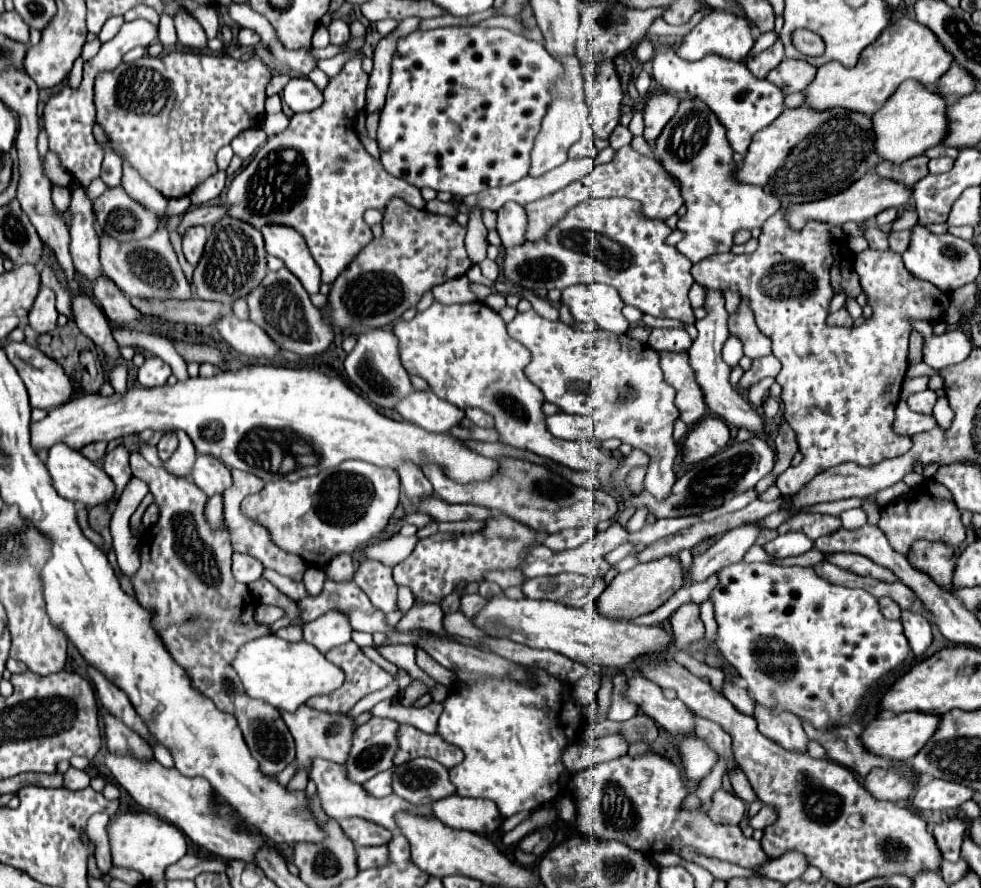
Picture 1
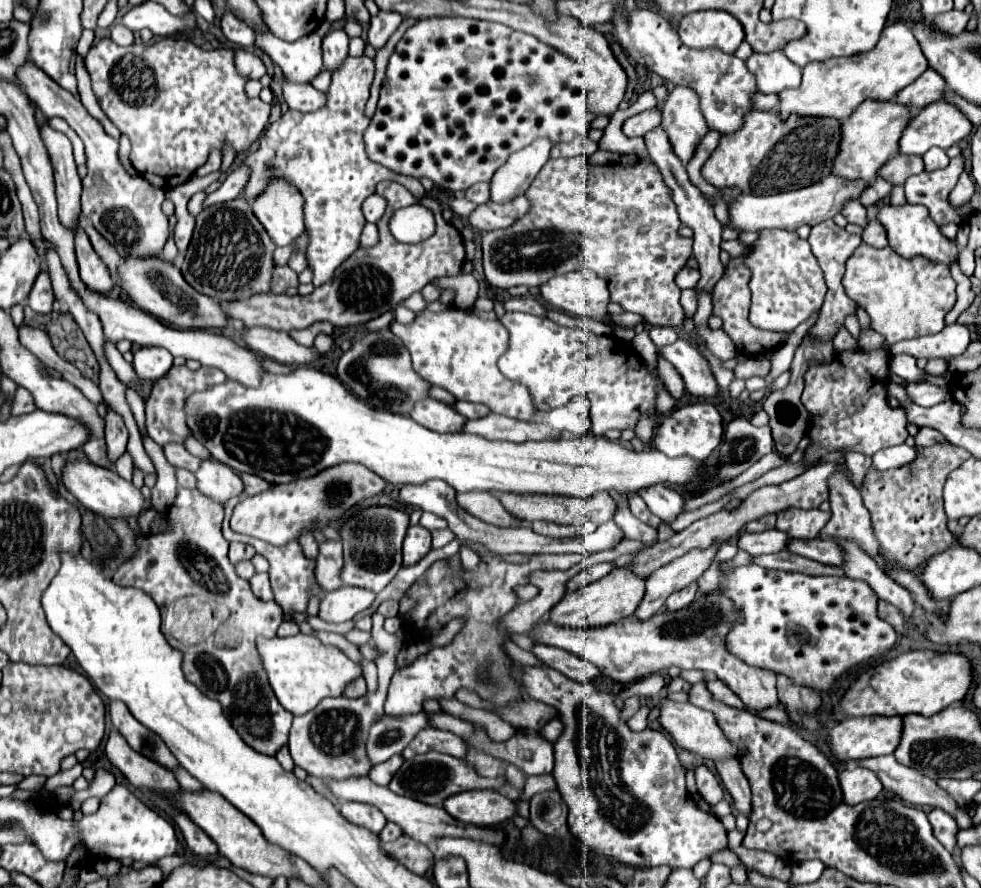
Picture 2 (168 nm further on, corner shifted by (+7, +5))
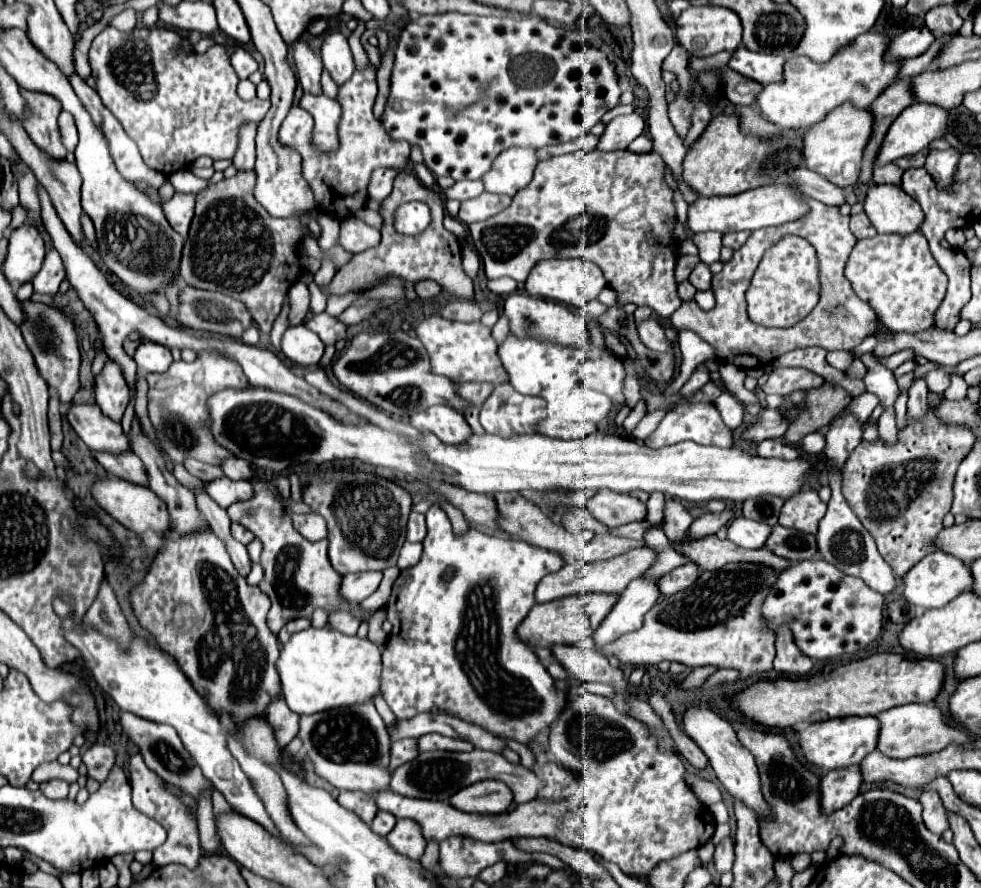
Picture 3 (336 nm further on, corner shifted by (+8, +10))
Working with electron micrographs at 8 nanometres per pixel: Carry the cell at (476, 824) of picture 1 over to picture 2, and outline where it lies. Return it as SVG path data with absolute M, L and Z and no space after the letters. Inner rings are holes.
M469 790L449 796L443 808L465 824L495 826L515 816L515 804L495 790Z

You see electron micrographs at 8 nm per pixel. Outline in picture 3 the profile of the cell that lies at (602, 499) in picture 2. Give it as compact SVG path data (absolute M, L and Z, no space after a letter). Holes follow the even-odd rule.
M600 489L586 507L594 519L606 527L618 527L630 521L642 521L646 517L646 505L632 495Z

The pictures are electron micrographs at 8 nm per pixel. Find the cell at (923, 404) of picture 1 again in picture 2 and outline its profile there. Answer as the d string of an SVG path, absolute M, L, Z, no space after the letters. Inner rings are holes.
M911 382L907 386L907 394L919 406L933 406L933 404L939 404L939 402L945 402L945 400L951 398L949 386L937 386L937 384L931 384L931 382L923 382L923 384Z

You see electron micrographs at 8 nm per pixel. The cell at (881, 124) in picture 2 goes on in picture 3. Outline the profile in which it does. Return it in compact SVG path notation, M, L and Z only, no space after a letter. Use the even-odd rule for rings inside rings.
M842 103L840 107L830 111L824 121L816 123L816 127L812 127L806 133L806 139L804 139L806 167L826 177L830 183L838 187L856 185L860 175L862 155L872 137L872 129L874 129L874 115L870 109L860 109L860 107L854 107L852 103Z

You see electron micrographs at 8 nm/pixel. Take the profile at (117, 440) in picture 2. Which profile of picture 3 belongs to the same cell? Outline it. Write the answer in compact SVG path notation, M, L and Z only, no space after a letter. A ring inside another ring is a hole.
M106 361L102 373L96 377L96 403L106 417L120 423L128 407L128 385L114 361Z

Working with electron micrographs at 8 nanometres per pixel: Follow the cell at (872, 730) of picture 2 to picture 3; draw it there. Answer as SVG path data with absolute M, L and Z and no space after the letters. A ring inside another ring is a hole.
M842 717L814 723L808 729L800 731L798 739L804 749L804 757L816 767L828 771L860 763L868 753L876 749L878 735L880 735L880 721L876 717Z

